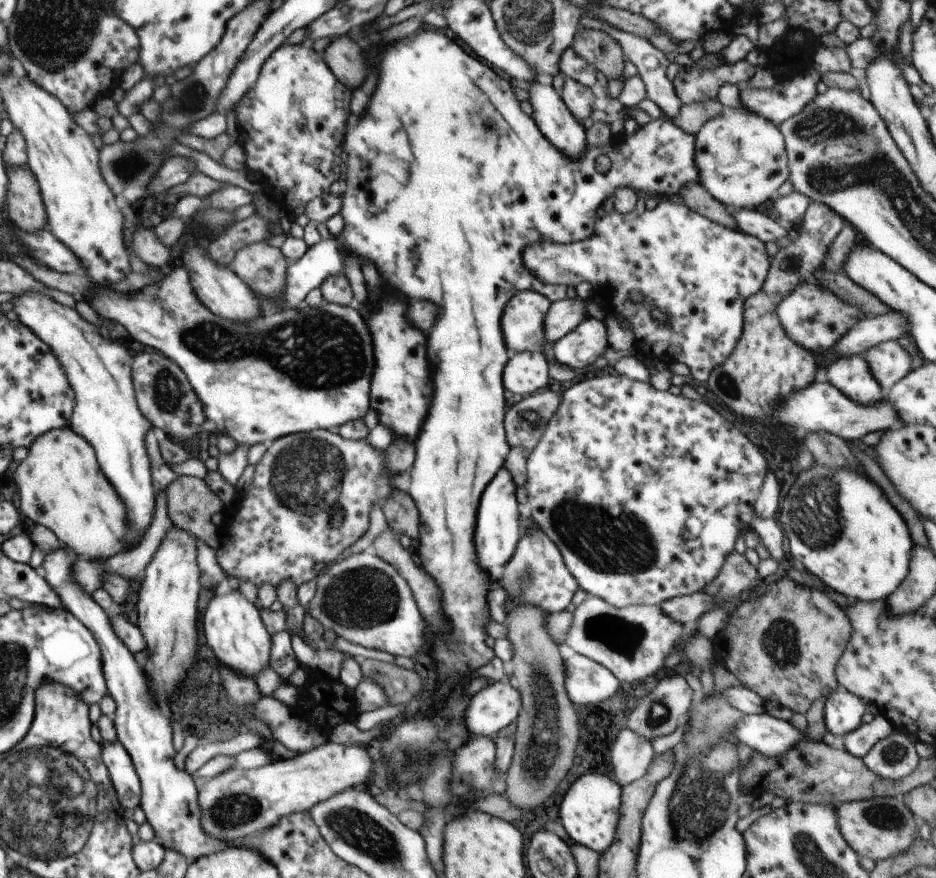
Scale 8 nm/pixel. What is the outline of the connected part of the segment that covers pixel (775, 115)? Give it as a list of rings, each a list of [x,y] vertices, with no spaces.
[[[815,68],[803,70],[792,80],[777,83],[773,88],[754,90],[754,88],[744,87],[740,93],[740,104],[744,106],[747,112],[755,113],[757,116],[762,116],[768,121],[772,121],[776,126],[782,122],[799,114],[804,108],[818,96],[817,84],[821,81],[821,74]]]

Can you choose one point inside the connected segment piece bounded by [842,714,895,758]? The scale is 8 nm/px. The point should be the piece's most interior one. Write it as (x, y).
(858, 743)

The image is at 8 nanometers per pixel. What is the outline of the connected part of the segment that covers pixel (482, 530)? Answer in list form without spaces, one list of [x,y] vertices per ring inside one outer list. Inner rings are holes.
[[[502,468],[480,496],[475,534],[473,535],[473,548],[478,556],[477,564],[480,564],[480,568],[484,572],[490,572],[490,576],[497,575],[504,570],[506,564],[512,559],[521,538],[519,522],[521,512],[525,509],[518,503],[516,487],[516,482],[512,480],[510,472],[506,468]]]

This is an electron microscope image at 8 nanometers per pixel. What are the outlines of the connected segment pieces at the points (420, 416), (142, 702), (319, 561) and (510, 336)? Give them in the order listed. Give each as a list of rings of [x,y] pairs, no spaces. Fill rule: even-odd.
[[[386,300],[368,318],[374,338],[375,372],[371,379],[370,406],[380,424],[392,430],[393,438],[414,442],[424,424],[424,416],[432,396],[432,382],[426,360],[426,338],[404,320],[404,304]]]
[[[61,546],[50,554],[44,554],[44,563],[40,572],[47,584],[56,592],[62,607],[83,622],[95,636],[102,652],[103,673],[106,676],[109,696],[117,705],[112,718],[117,733],[117,740],[124,746],[134,762],[136,773],[142,782],[142,804],[139,809],[146,821],[154,829],[155,837],[164,847],[169,847],[182,856],[194,861],[224,850],[227,841],[217,840],[204,832],[202,809],[199,808],[198,790],[191,774],[177,770],[174,765],[172,748],[172,726],[170,720],[158,708],[150,680],[146,680],[144,670],[134,660],[134,653],[115,632],[106,612],[92,600],[86,588],[75,580],[75,564],[79,557],[76,552]]]
[[[316,429],[315,431],[290,434],[277,440],[272,440],[272,445],[266,450],[258,465],[255,466],[252,484],[248,490],[240,490],[235,502],[223,507],[223,530],[221,532],[221,546],[215,554],[222,570],[238,578],[239,582],[251,581],[260,587],[269,583],[278,587],[284,580],[292,580],[297,588],[317,578],[318,572],[329,566],[334,560],[340,558],[346,548],[356,543],[369,528],[369,517],[372,506],[378,502],[386,501],[395,489],[394,480],[386,476],[384,470],[385,452],[376,450],[372,444],[364,440],[348,440],[333,431]],[[336,456],[338,456],[338,482],[342,482],[342,498],[338,504],[338,512],[326,518],[322,524],[318,502],[322,500],[316,494],[318,476],[336,472]],[[312,530],[326,530],[328,540],[324,544],[296,544],[294,540],[312,540]]]
[[[538,292],[517,293],[504,308],[501,326],[508,357],[518,352],[548,350],[544,334],[544,318],[551,303]]]

